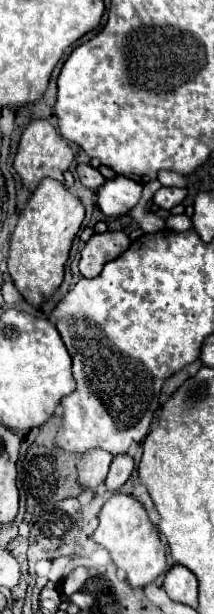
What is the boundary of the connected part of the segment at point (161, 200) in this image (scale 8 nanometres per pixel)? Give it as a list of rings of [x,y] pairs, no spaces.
[[[162,186],[156,194],[154,194],[154,204],[164,208],[164,210],[170,210],[172,206],[180,204],[182,200],[186,198],[186,188],[166,188]]]

